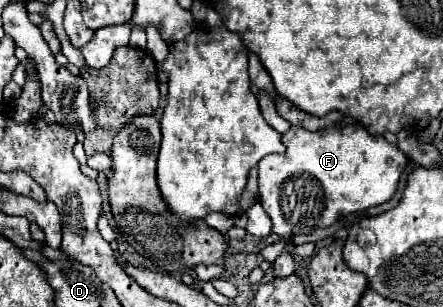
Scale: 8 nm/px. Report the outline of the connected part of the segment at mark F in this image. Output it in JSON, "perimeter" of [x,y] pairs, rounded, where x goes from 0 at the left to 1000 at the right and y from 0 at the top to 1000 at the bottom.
{"perimeter":[[[813,404],[736,417],[718,430],[659,410],[646,436],[637,436],[637,463],[646,476],[641,502],[600,508],[582,534],[587,664],[614,710],[614,756],[623,769],[695,769],[709,749],[749,736],[758,717],[786,697],[804,697],[876,658],[898,619],[903,573],[921,534],[921,508],[898,476],[876,469],[867,443],[831,436],[831,423]]]}

